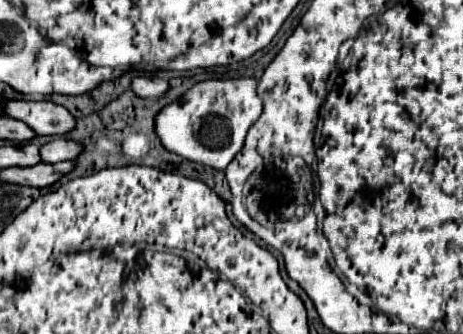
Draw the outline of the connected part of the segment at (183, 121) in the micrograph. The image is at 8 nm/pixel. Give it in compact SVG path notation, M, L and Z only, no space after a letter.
M224 79L196 83L180 103L164 107L156 117L156 133L162 145L194 163L226 169L242 149L250 125L262 115L262 101L256 95L254 79Z

